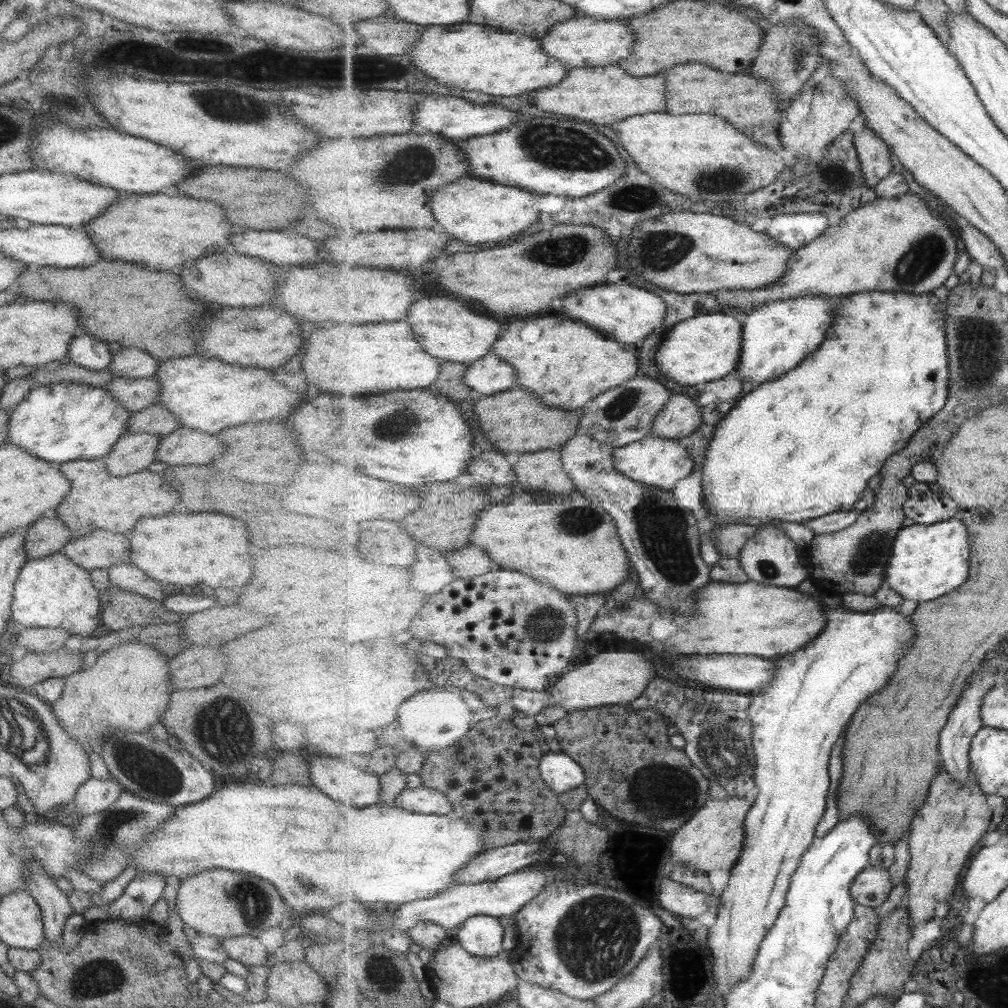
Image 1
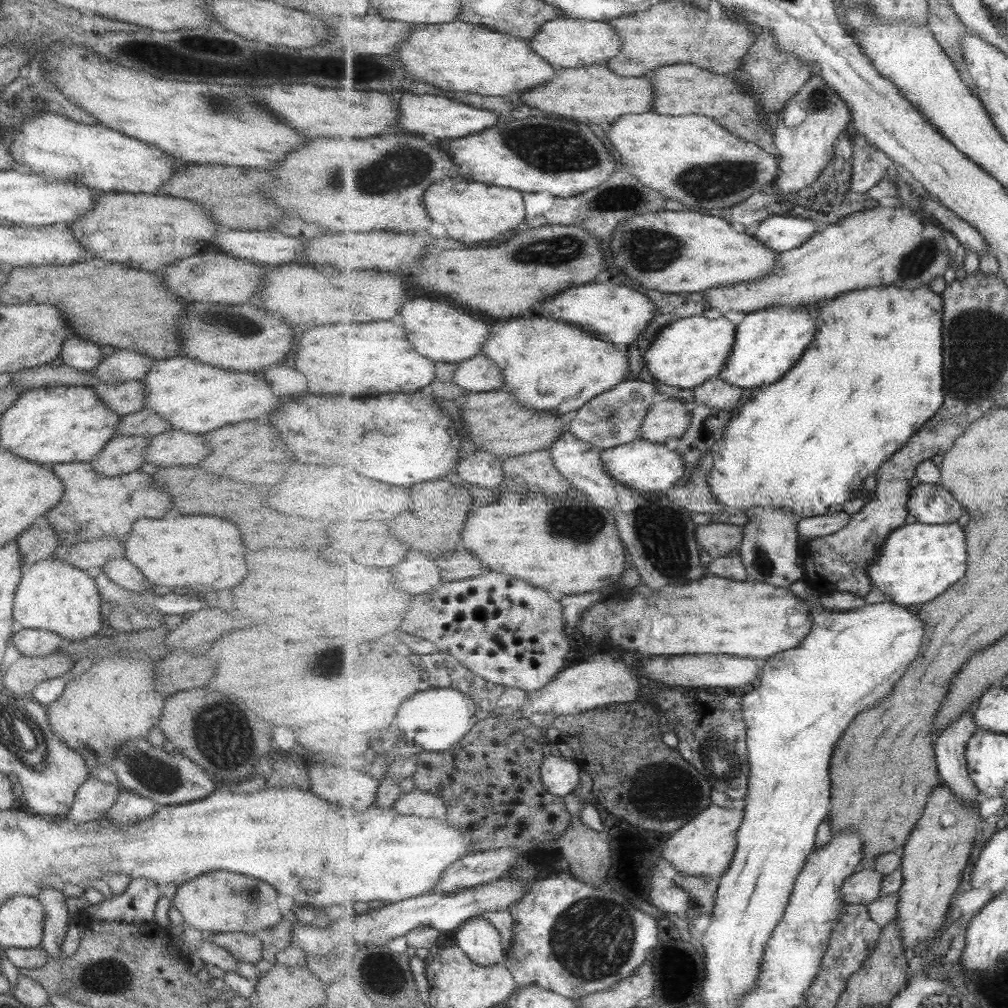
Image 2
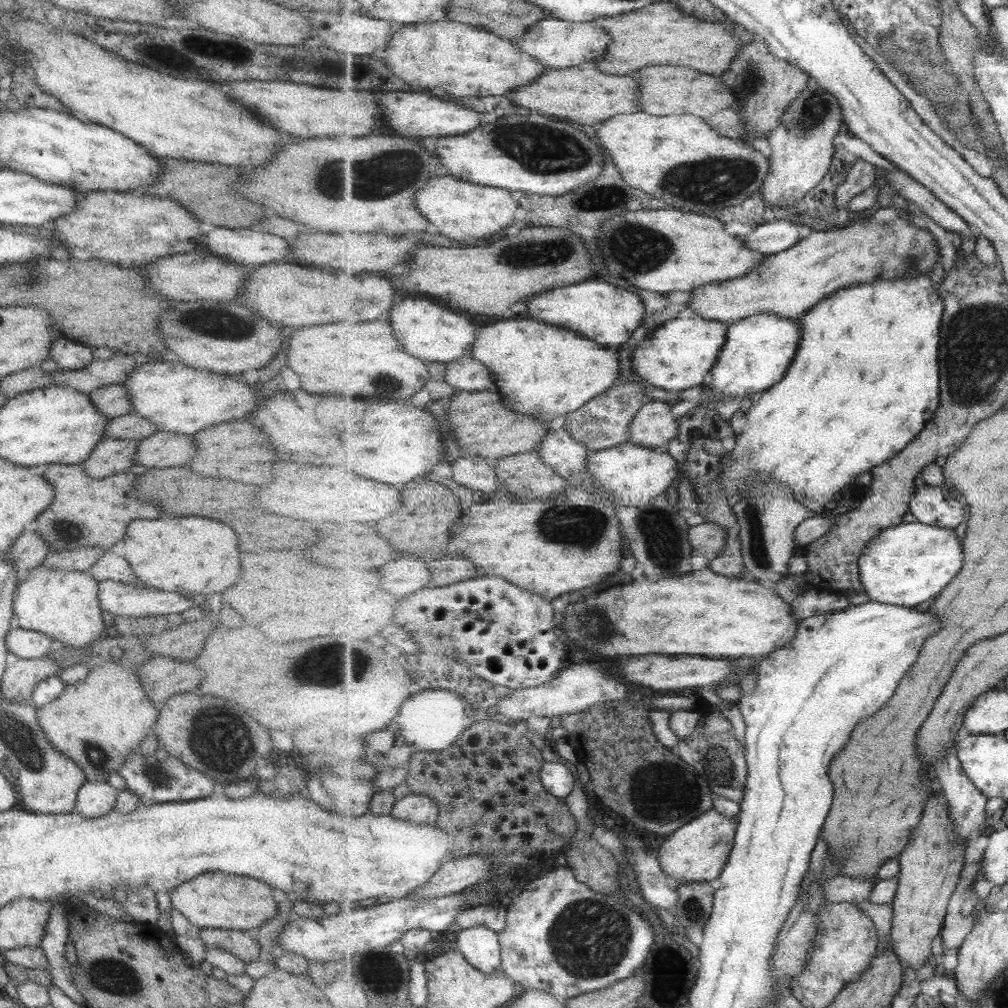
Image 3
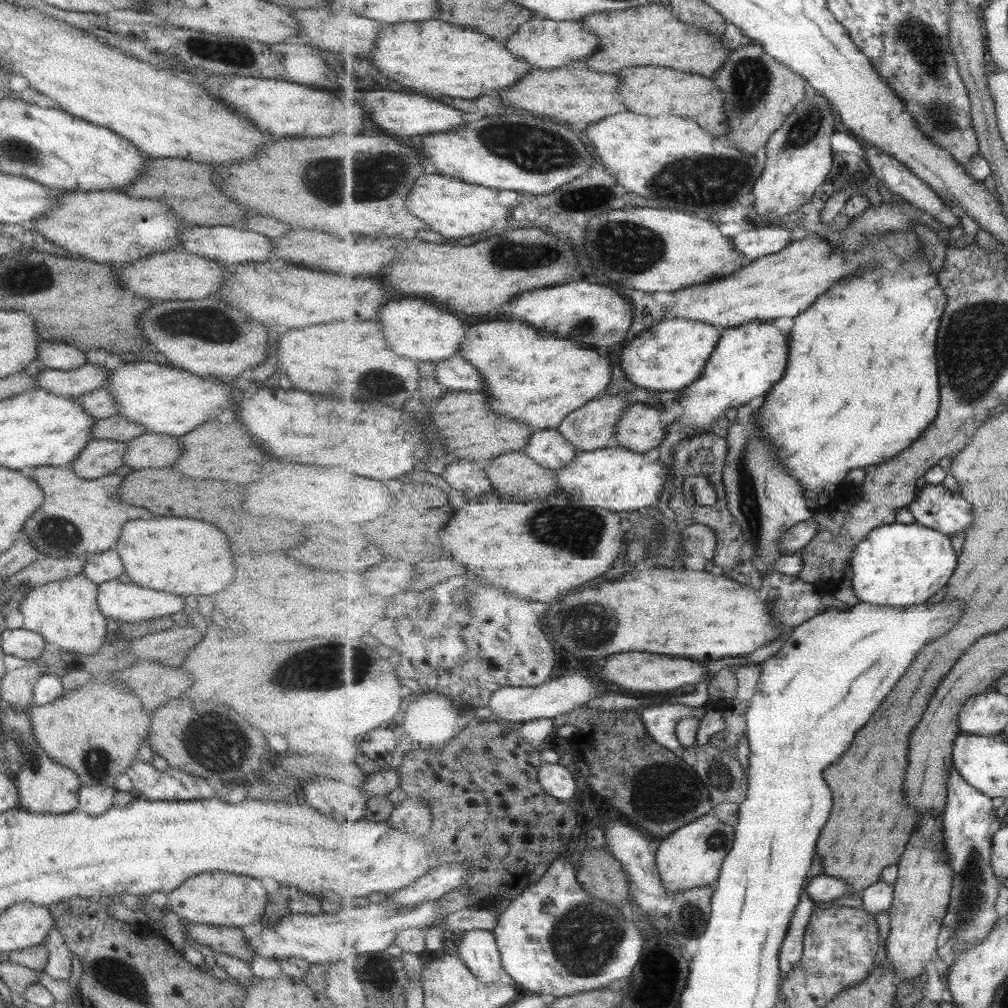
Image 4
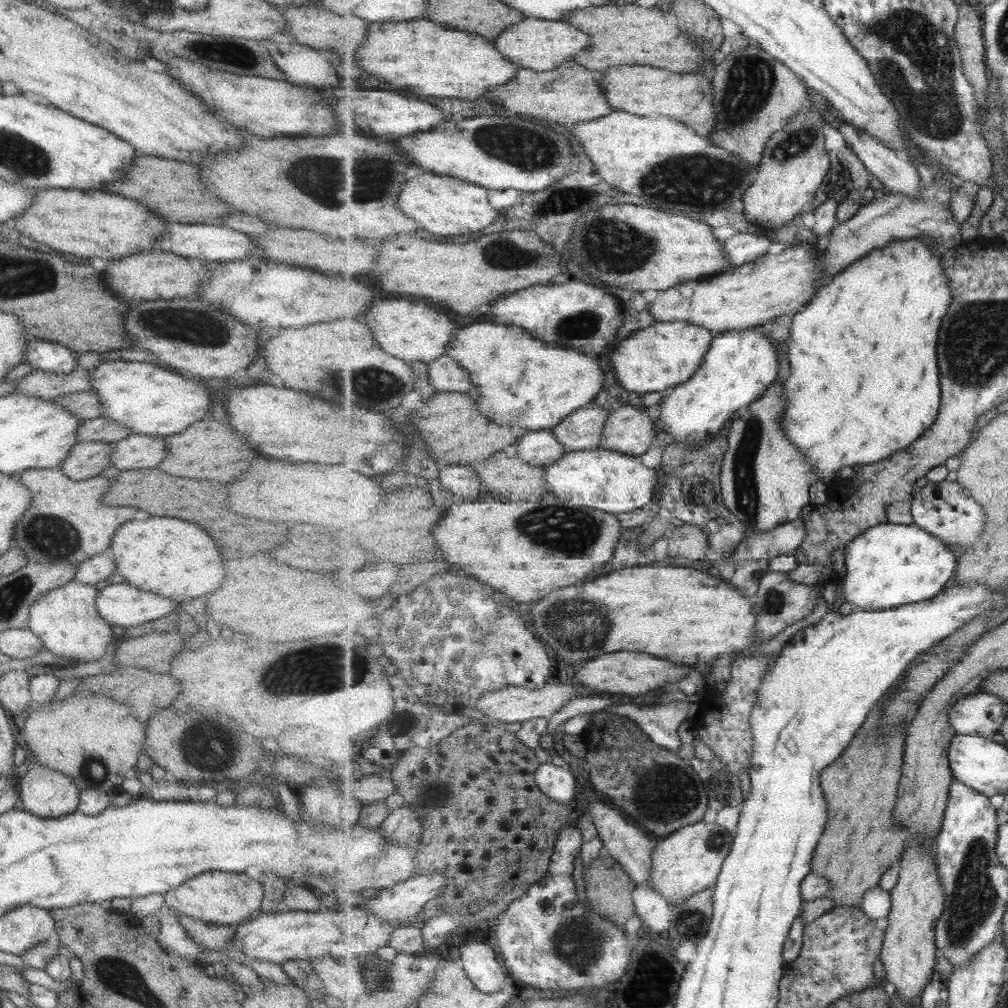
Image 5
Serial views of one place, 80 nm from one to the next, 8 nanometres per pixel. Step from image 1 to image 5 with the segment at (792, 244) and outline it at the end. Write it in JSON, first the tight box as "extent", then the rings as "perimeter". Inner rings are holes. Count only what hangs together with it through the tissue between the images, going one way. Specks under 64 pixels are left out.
{"extent":[722,230,773,268],"perimeter":[[[767,230],[767,233],[761,233],[761,236],[755,236],[755,234],[735,234],[733,238],[726,240],[722,247],[726,251],[731,268],[756,262],[763,255],[767,254],[765,253],[767,248],[773,243],[769,233],[770,231]]]}

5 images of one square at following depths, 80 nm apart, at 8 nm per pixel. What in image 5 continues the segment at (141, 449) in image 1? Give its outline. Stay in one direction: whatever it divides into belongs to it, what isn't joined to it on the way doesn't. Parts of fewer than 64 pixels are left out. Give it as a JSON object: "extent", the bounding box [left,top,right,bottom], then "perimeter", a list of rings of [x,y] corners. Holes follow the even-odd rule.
{"extent":[57,442,110,481],"perimeter":[[[76,442],[57,468],[75,481],[98,475],[108,464],[110,443]]]}

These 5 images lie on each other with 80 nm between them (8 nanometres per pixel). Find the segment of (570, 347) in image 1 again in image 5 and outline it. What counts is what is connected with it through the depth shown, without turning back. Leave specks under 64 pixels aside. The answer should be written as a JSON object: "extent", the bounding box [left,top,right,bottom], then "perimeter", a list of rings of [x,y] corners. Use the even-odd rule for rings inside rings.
{"extent":[447,320,605,432],"perimeter":[[[492,320],[458,329],[457,336],[450,342],[447,355],[470,374],[474,384],[472,393],[479,404],[479,410],[501,426],[508,425],[524,432],[554,429],[576,410],[595,402],[605,382],[605,374],[597,356],[581,354],[569,347],[555,346],[554,342],[547,344],[531,337],[530,333],[519,326],[499,325]]]}

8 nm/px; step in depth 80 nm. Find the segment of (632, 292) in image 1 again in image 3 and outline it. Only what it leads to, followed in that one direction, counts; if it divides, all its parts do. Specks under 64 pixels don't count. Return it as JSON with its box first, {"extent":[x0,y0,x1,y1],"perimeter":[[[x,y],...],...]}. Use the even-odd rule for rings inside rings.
{"extent":[527,282,645,348],"perimeter":[[[581,282],[573,286],[551,290],[545,294],[537,294],[527,302],[527,316],[543,320],[551,326],[563,328],[583,335],[599,344],[612,348],[625,344],[633,332],[641,326],[645,314],[645,305],[641,297],[631,294],[625,288],[611,286],[607,282]]]}

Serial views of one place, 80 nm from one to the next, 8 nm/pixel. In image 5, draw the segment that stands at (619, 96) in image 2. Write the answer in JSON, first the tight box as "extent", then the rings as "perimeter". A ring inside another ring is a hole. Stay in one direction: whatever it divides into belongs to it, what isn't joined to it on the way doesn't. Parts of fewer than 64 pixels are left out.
{"extent":[489,59,615,125],"perimeter":[[[574,59],[550,71],[539,72],[521,67],[507,86],[491,90],[489,98],[504,113],[527,114],[538,122],[549,120],[560,125],[573,125],[606,117],[615,111],[613,106],[609,106],[606,91],[601,90],[603,79],[603,72],[584,68]]]}

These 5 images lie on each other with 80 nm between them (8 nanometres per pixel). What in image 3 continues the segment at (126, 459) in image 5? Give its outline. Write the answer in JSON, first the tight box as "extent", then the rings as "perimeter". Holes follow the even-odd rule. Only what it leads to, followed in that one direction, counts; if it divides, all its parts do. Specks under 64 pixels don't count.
{"extent":[134,431,196,469],"perimeter":[[[155,431],[142,438],[134,452],[134,462],[150,469],[183,466],[196,448],[190,436],[179,433]]]}

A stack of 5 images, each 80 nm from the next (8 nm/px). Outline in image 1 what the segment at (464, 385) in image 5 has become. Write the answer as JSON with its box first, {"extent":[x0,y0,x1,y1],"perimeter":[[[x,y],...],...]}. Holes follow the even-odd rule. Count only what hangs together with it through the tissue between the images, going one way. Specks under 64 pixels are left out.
{"extent":[464,350,516,396],"perimeter":[[[493,350],[472,362],[464,372],[464,383],[475,396],[493,396],[516,386],[512,364],[502,360]]]}

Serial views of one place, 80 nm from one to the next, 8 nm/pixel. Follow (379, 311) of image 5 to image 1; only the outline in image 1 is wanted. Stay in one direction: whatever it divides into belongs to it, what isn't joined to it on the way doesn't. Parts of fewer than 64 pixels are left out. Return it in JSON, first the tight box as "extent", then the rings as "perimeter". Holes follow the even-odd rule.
{"extent":[409,298,507,365],"perimeter":[[[425,298],[411,306],[409,322],[411,326],[415,326],[418,341],[431,356],[443,361],[469,365],[493,350],[495,342],[507,325],[473,314],[467,306],[467,303],[451,298]]]}

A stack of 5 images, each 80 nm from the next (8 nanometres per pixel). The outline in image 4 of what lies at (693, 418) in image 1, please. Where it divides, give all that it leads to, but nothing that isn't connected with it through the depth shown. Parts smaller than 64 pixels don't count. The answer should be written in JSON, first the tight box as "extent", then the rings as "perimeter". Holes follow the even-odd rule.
{"extent":[615,403,666,454],"perimeter":[[[636,403],[622,412],[615,429],[615,443],[619,447],[645,454],[657,448],[666,437],[662,423],[662,406]]]}

